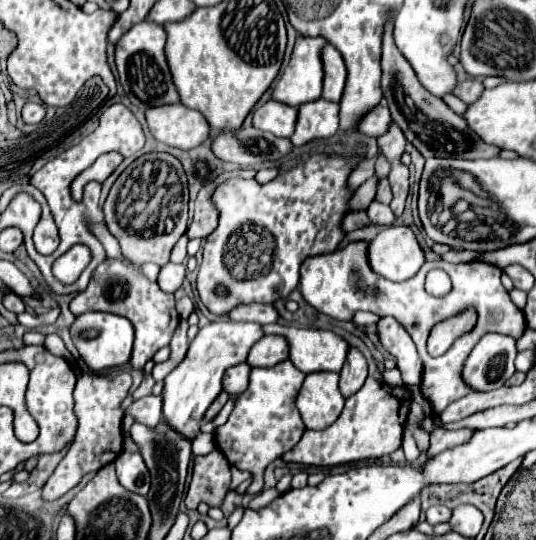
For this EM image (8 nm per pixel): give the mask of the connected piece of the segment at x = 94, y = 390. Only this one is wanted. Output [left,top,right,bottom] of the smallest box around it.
[43,373,131,499]

